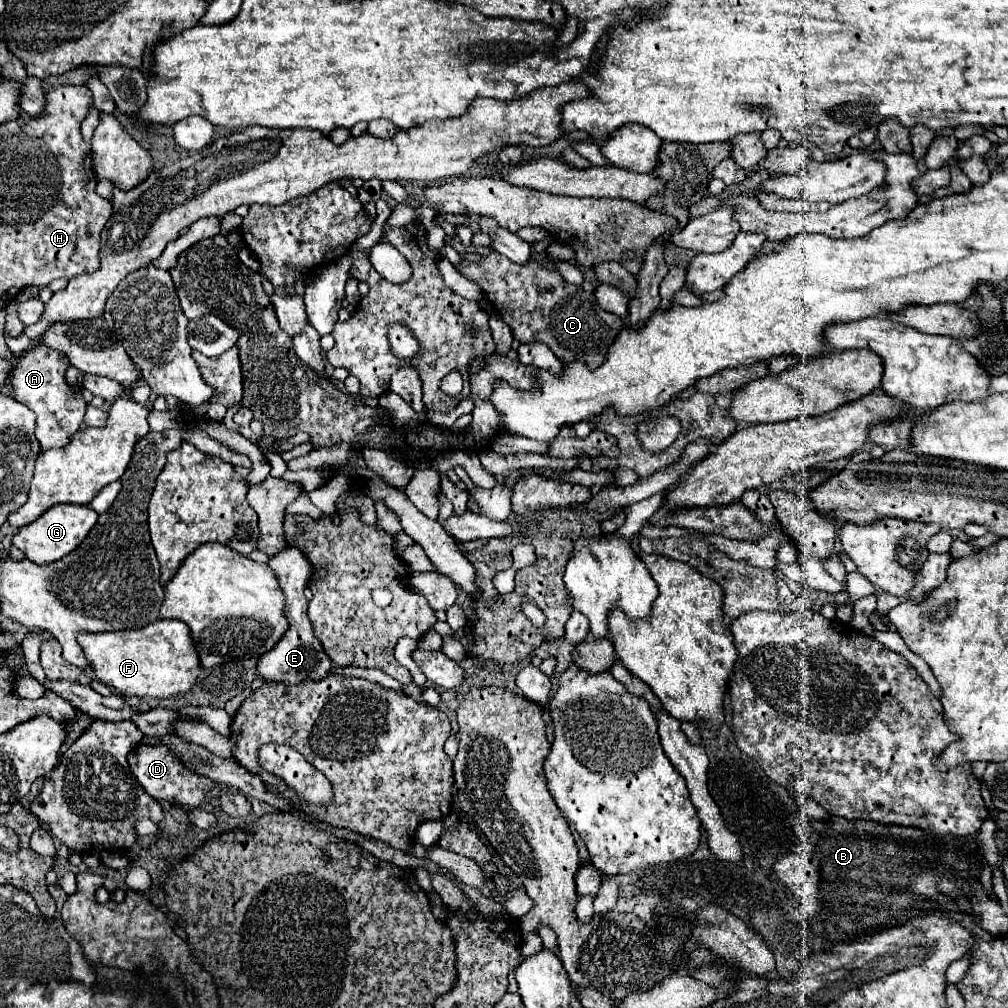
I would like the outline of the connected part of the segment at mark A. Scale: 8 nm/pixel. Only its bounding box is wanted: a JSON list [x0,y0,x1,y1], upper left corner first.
[11,343,87,451]

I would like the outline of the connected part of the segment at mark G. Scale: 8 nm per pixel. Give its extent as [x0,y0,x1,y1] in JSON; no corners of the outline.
[13,505,99,565]

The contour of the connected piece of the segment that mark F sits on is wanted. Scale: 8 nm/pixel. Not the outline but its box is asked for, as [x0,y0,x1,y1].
[77,619,201,699]

